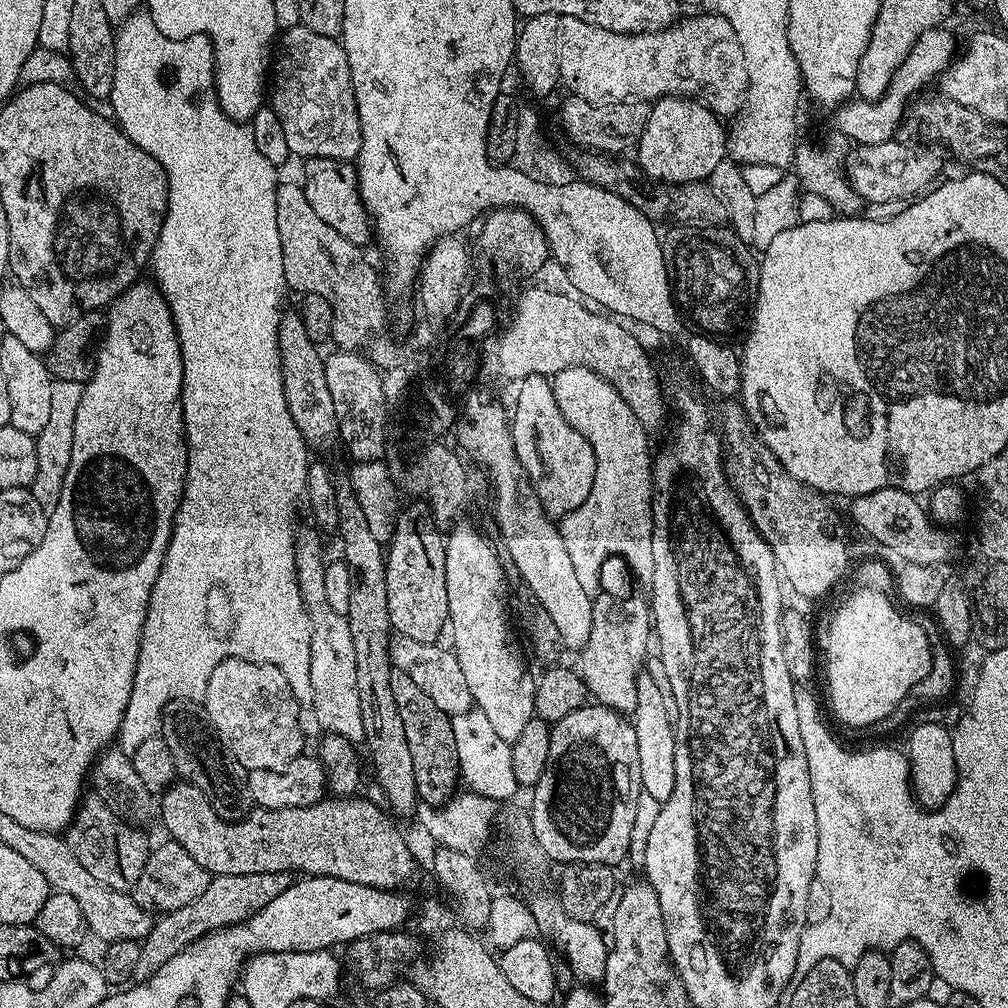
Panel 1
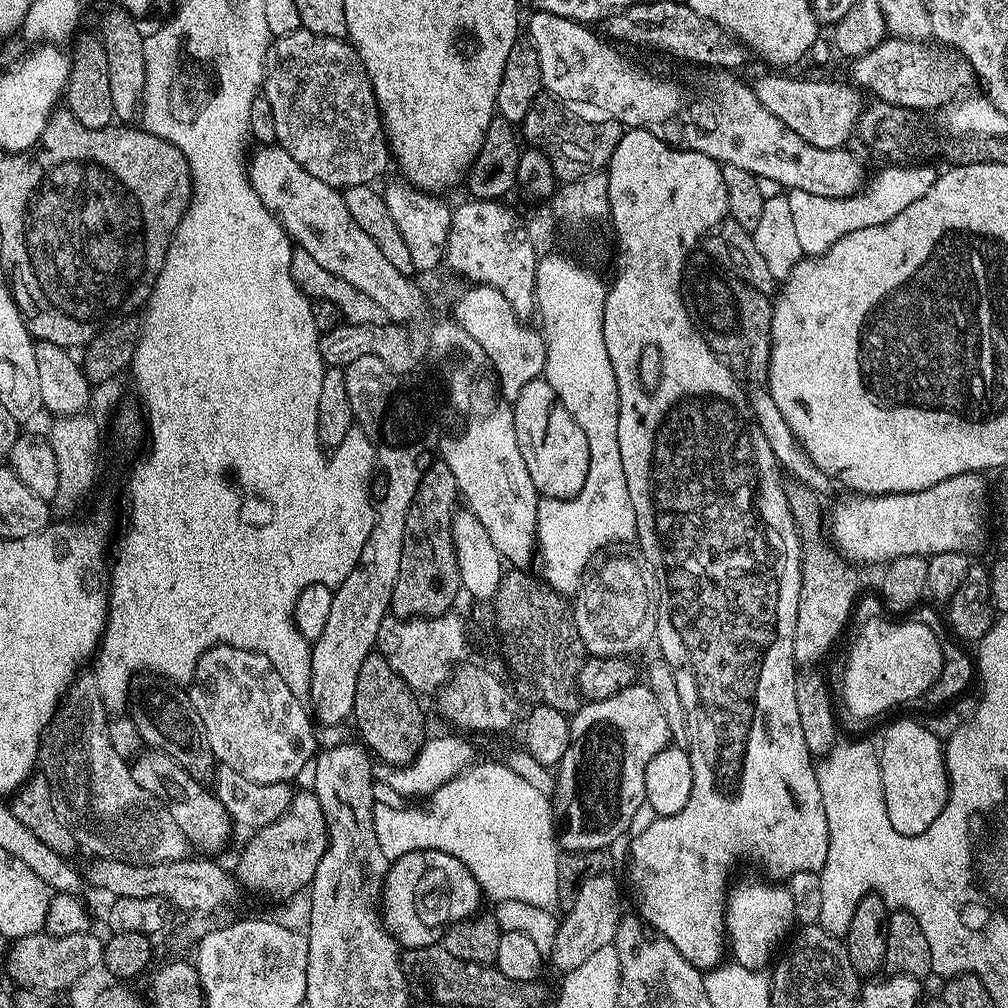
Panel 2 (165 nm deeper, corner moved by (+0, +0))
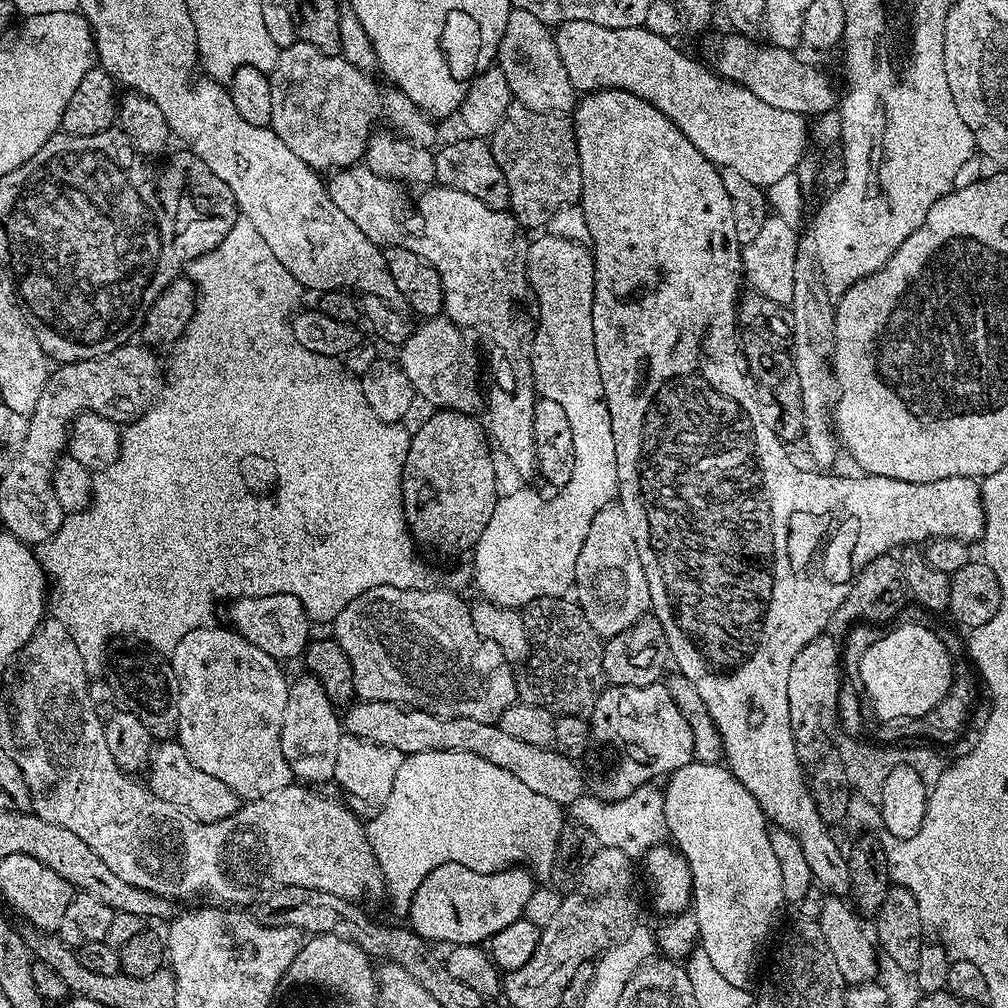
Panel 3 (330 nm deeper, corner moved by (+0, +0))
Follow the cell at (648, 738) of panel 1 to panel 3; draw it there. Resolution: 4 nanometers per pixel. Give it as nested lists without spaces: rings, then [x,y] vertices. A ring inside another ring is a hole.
[[[693,760],[687,763],[686,766],[682,766],[678,770],[672,772],[667,777],[666,783],[668,783],[668,785],[663,785],[662,791],[665,802],[666,826],[668,827],[667,835],[671,838],[671,841],[676,845],[683,856],[686,857],[687,864],[691,868],[693,896],[692,913],[697,918],[699,945],[706,950],[715,969],[719,971],[727,982],[737,988],[751,991],[756,984],[756,981],[754,982],[753,980],[753,976],[756,965],[760,962],[761,953],[772,934],[776,922],[782,914],[783,908],[786,908],[787,905],[782,887],[782,870],[779,869],[778,858],[775,857],[774,850],[770,843],[770,826],[768,819],[761,807],[758,806],[757,799],[754,798],[754,796],[734,778],[732,772],[721,763],[702,763]]]

